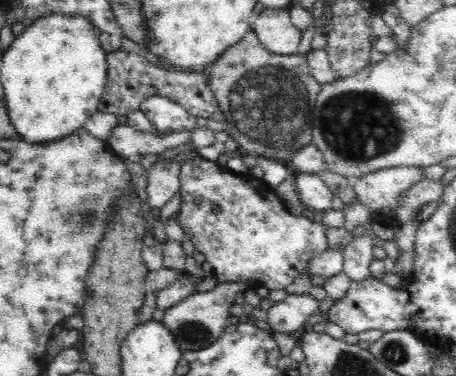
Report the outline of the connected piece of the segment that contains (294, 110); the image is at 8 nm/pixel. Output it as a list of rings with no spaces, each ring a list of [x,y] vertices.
[[[251,28],[243,34],[241,40],[225,48],[212,64],[197,72],[206,76],[207,85],[225,118],[225,132],[231,133],[232,138],[238,142],[237,154],[246,153],[257,158],[267,157],[288,163],[301,147],[313,142],[310,124],[313,120],[312,107],[322,89],[322,84],[312,76],[307,53],[279,55],[269,52]]]

